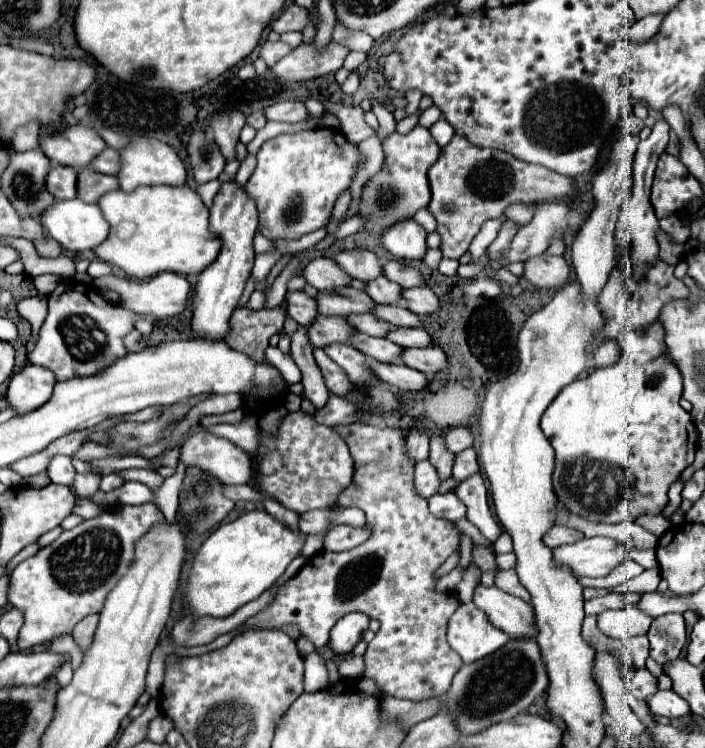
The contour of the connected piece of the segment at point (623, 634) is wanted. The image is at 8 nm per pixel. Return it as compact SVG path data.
M635 606L605 610L597 618L599 630L609 638L619 638L619 640L627 640L631 636L647 634L651 622L653 622L653 616L645 614L643 610L639 610Z

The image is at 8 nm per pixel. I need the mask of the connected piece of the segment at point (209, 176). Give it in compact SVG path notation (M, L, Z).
M195 132L189 138L187 162L191 164L191 168L195 172L197 184L215 180L223 172L223 166L225 166L225 160L223 160L217 144L205 132Z

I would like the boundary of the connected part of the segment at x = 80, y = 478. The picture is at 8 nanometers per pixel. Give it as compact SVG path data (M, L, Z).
M89 472L87 476L77 474L73 488L81 498L91 498L99 490L99 480L101 480L101 476L97 476L95 472Z

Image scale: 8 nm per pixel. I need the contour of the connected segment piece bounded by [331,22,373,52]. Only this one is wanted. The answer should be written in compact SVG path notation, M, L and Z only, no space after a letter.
M335 22L331 40L337 42L337 44L341 44L341 46L345 46L347 50L359 50L359 52L369 52L371 46L373 46L373 38L369 38L363 32L349 30L349 28L341 26L341 22Z

